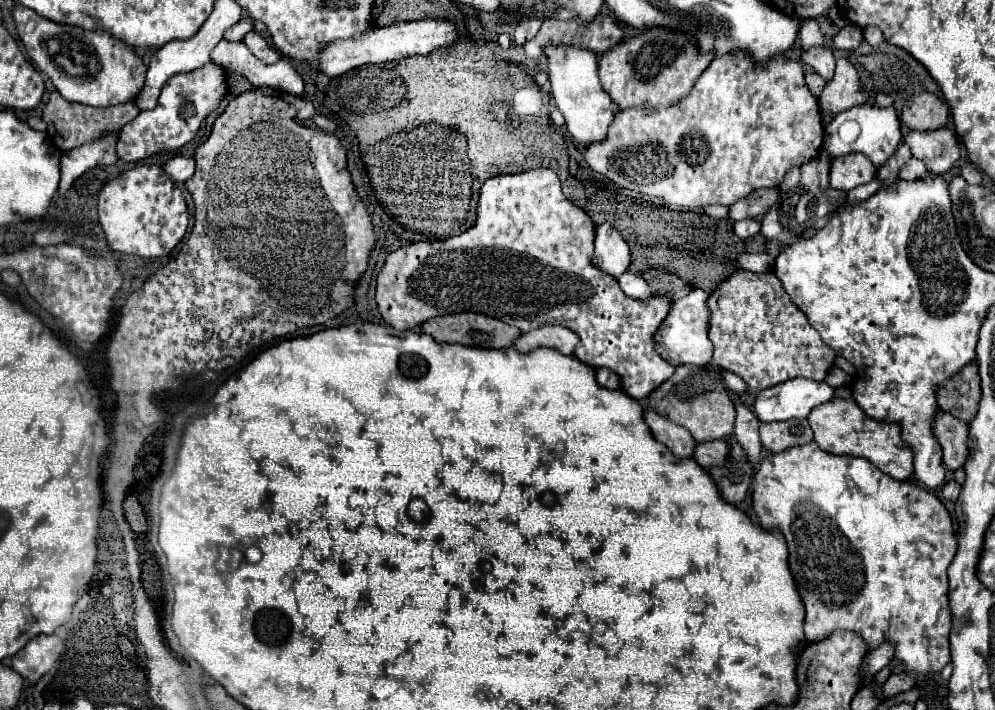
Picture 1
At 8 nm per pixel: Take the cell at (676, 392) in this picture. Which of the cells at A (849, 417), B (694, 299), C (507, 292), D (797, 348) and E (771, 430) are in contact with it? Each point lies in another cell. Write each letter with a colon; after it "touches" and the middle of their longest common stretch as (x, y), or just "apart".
A: apart
B: touches (693, 364)
C: touches (661, 383)
D: touches (717, 365)
E: apart

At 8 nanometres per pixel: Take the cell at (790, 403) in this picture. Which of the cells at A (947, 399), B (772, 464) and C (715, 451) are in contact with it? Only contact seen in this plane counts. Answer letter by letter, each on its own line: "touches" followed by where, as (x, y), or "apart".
A: apart
B: apart
C: apart

